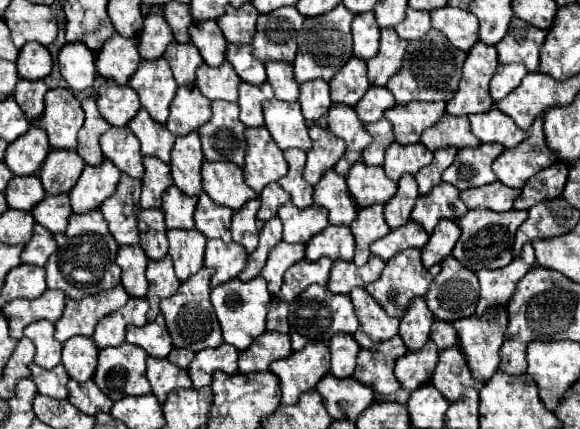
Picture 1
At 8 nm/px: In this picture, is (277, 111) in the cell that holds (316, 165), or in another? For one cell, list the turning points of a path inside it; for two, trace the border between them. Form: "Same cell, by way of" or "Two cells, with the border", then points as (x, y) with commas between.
Two cells, with the border (306, 153), (307, 150), (311, 149), (312, 146), (312, 140), (308, 133), (309, 126)

